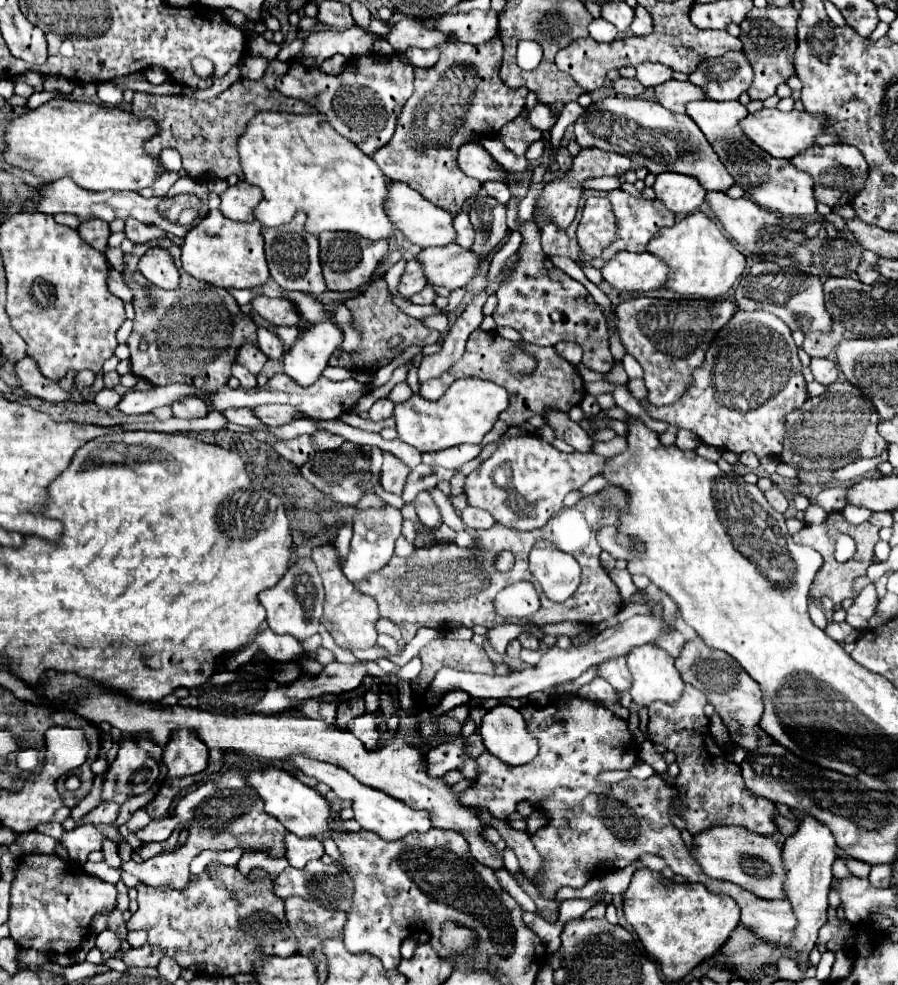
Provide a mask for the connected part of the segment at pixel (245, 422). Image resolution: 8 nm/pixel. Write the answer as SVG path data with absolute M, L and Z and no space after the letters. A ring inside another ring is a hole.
M232 408L232 410L226 410L222 412L226 420L234 422L234 424L240 424L240 426L248 426L248 428L258 428L258 418L248 410L248 408Z

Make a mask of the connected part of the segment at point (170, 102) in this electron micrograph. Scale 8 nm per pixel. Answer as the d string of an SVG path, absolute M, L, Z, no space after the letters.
M272 60L262 80L238 80L228 90L218 94L212 100L198 100L194 96L156 96L146 92L134 92L132 112L136 116L154 118L160 124L160 134L146 142L146 152L152 156L160 156L164 148L174 148L182 156L184 170L192 178L218 176L228 178L230 174L240 174L240 158L238 158L238 140L244 134L248 120L256 112L282 112L286 110L288 98L282 96L274 82L282 78L288 70L286 62Z

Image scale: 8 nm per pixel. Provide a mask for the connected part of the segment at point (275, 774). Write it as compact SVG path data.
M268 768L268 770L254 770L248 774L248 784L260 794L260 798L264 800L264 810L270 816L276 816L284 828L300 838L330 838L332 834L346 834L348 830L334 826L336 822L340 822L338 816L334 816L330 802L320 796L314 788L302 784L298 778L294 778L292 774L280 770L280 768Z

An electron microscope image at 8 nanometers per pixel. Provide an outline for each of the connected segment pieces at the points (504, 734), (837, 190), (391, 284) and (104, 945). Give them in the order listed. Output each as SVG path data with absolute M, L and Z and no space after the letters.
M500 704L482 718L480 734L486 750L508 766L522 766L536 758L538 742L532 738L524 716L506 704Z
M848 144L810 146L808 150L800 152L796 158L792 158L792 164L796 168L808 170L812 174L816 200L822 204L828 204L830 208L850 204L850 200L864 188L864 180L868 178L868 164L864 162L864 156L860 154L860 150L856 150L854 146L848 146Z
M402 258L398 264L394 264L386 274L384 274L384 280L388 282L388 290L392 292L392 294L398 294L398 290L396 290L396 286L400 286L398 282L400 282L400 274L404 272L404 266L406 266L406 258Z
M104 930L96 936L96 946L102 950L102 952L110 952L110 954L118 954L122 948L122 940L116 936L116 932L112 930Z

